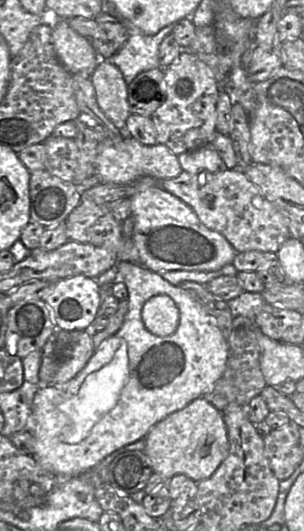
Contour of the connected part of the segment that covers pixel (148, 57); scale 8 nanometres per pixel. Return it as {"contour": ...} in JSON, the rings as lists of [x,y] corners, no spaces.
{"contour":[[[125,18],[122,19],[122,23],[128,31],[126,43],[110,58],[100,60],[108,60],[116,65],[121,71],[125,82],[129,84],[139,73],[161,67],[159,60],[160,44],[167,35],[173,32],[177,23],[166,25],[154,35],[144,34],[137,26]]]}

